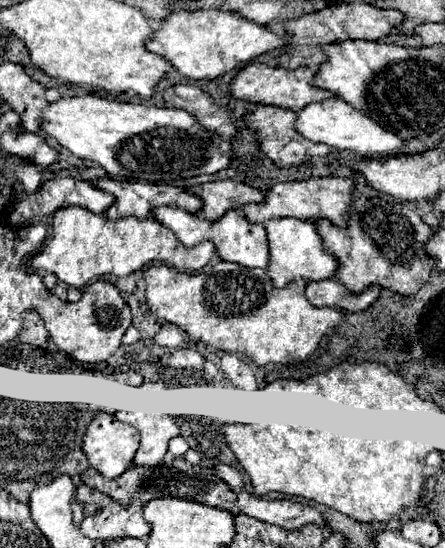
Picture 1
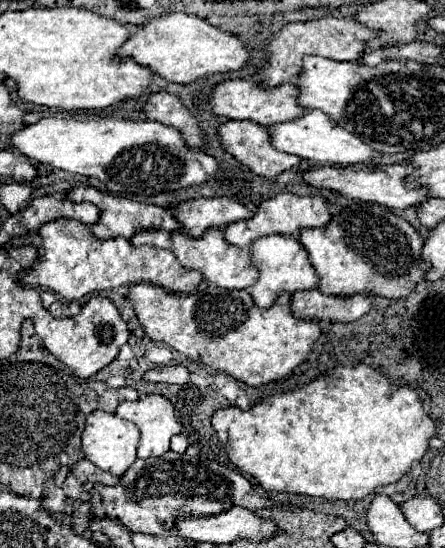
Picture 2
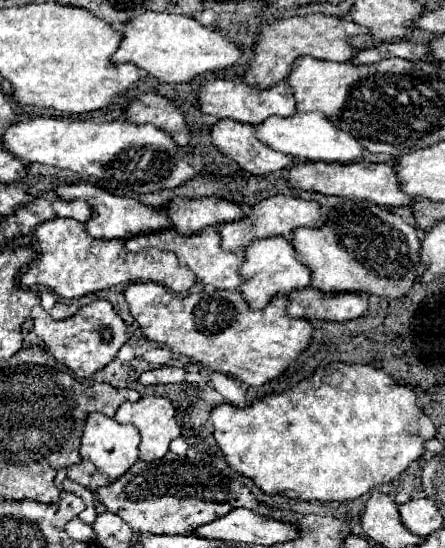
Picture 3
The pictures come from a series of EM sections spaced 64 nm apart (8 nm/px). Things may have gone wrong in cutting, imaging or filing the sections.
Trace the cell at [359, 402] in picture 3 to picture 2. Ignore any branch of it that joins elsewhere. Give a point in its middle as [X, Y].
[342, 436]

